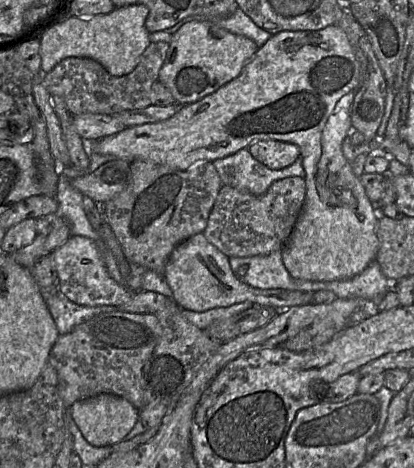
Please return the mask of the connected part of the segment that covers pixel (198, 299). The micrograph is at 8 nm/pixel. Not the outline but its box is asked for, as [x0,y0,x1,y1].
[164,233,314,312]

